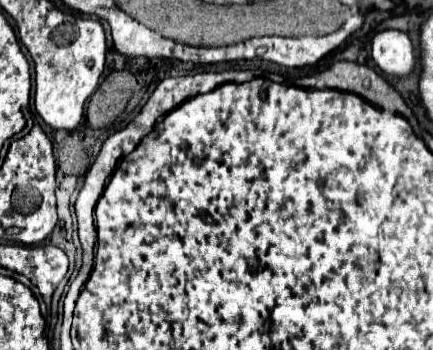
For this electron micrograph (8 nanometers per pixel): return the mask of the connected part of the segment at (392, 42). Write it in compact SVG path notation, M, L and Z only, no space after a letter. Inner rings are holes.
M383 30L373 36L375 64L389 76L407 78L415 68L415 48L409 36L401 30Z

